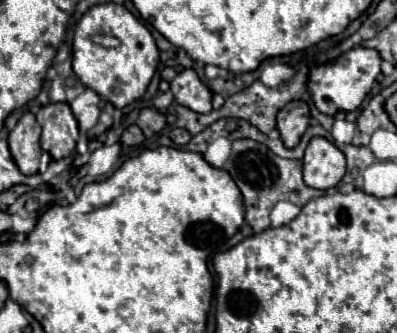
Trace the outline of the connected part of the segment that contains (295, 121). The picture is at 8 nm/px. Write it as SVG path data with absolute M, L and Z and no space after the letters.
M303 100L289 102L279 114L277 114L277 130L281 134L281 140L287 148L295 148L303 136L303 132L309 126L309 106Z

